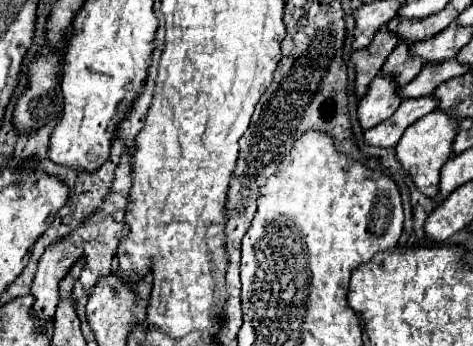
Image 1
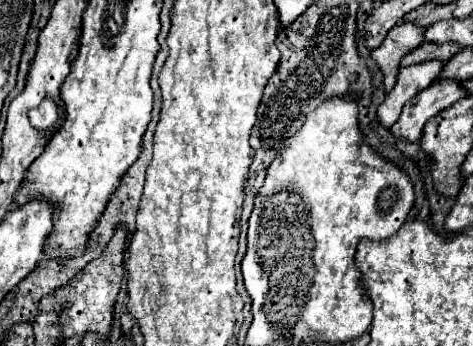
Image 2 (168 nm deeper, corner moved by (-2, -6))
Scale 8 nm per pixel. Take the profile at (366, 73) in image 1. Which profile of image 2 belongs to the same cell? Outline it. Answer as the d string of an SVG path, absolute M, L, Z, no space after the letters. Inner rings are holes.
M412 22L396 24L388 32L382 46L372 50L372 58L376 60L376 64L380 66L380 70L384 74L384 90L386 92L390 92L396 84L396 76L398 76L402 58L408 52L416 50L424 42L424 32L426 32L426 28L412 24Z

